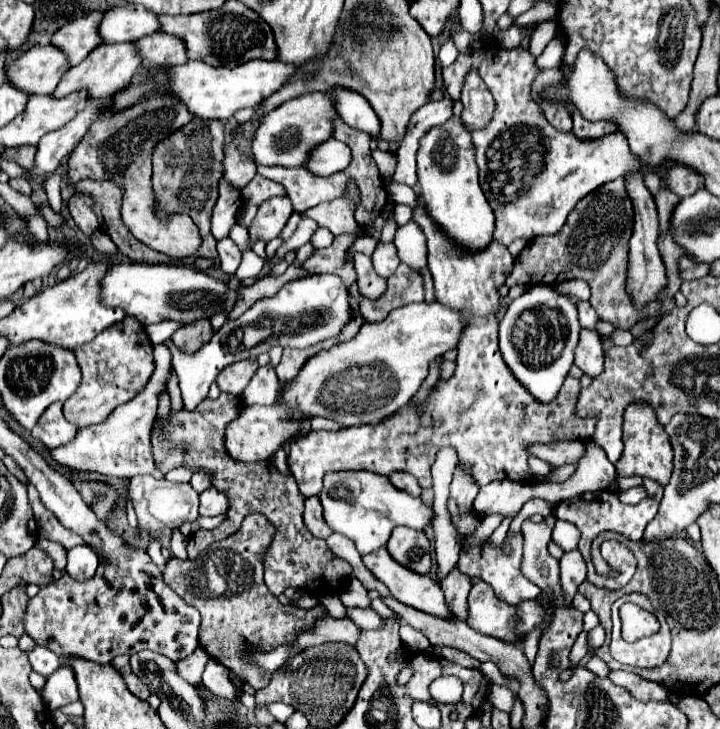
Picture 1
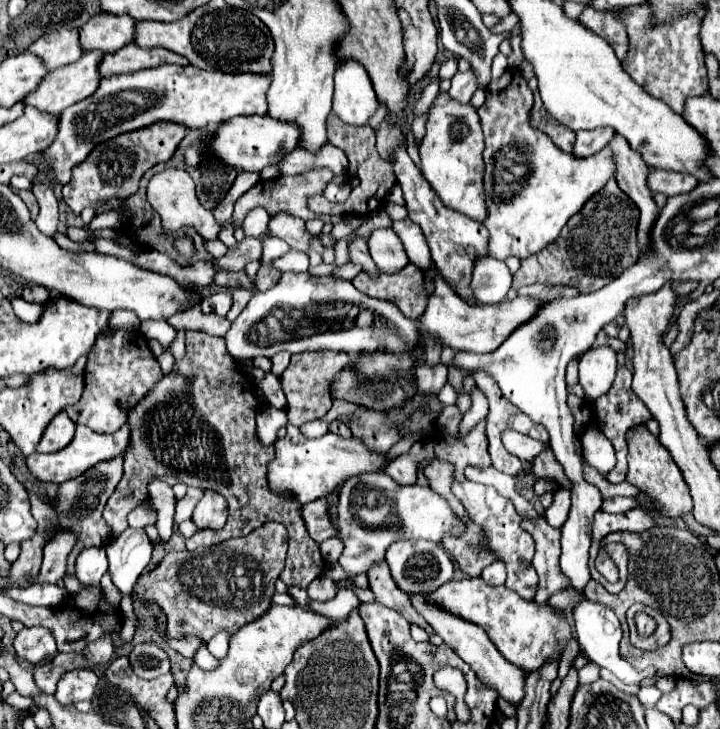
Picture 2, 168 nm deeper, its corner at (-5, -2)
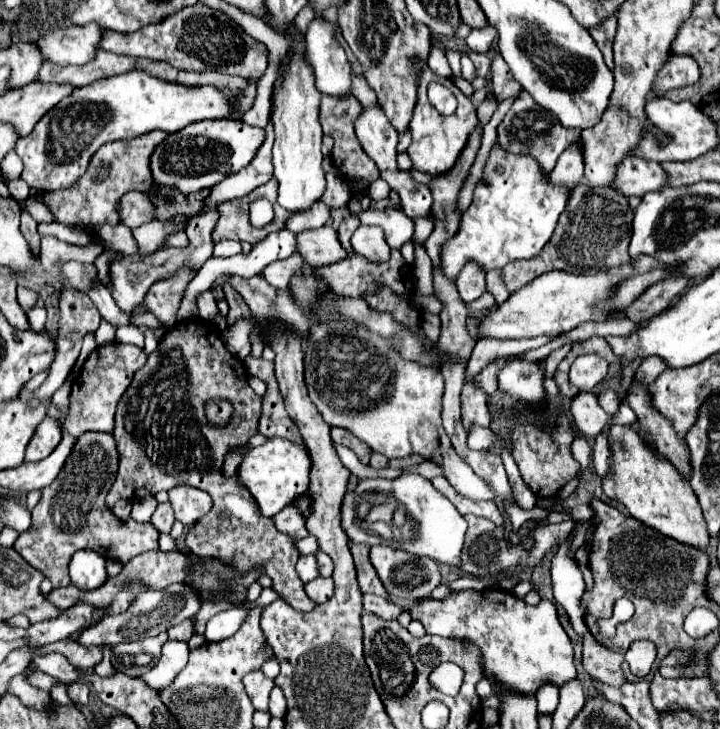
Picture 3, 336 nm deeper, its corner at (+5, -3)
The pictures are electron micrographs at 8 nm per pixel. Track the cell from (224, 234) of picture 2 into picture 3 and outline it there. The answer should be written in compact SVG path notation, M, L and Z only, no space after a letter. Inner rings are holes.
M220 241L214 247L214 257L232 257L236 253L242 253L242 249L238 249L238 241Z

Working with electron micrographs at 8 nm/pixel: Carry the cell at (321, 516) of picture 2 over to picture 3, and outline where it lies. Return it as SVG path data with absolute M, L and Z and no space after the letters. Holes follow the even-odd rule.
M294 505L284 507L278 515L272 517L272 521L274 521L274 527L280 533L286 533L286 535L290 535L294 539L302 539L302 537L308 535L306 525L304 525L304 517L300 515L300 511Z

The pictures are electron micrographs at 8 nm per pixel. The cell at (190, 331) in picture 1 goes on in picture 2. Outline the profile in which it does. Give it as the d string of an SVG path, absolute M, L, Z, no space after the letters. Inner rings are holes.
M186 330L186 356L182 362L174 364L174 376L164 376L136 408L128 412L128 424L132 426L130 446L126 450L124 458L124 476L116 486L116 492L110 496L106 508L104 508L104 522L110 530L110 538L114 540L120 532L128 528L128 512L132 512L144 494L148 494L146 484L150 476L160 476L168 484L184 482L188 486L196 488L212 488L220 492L228 502L228 520L226 526L220 530L198 530L188 542L188 550L194 550L198 546L212 546L218 542L224 542L228 538L238 538L248 535L252 530L262 526L268 520L282 522L288 528L290 540L288 540L288 556L286 566L280 574L280 580L290 586L306 588L312 580L320 578L326 570L324 558L320 554L320 546L308 536L308 530L302 520L302 506L292 494L276 494L268 486L268 462L274 458L274 446L260 446L254 434L256 426L256 414L260 410L260 402L256 398L256 386L246 378L246 374L234 370L236 362L228 356L224 338L210 336L206 332L194 332Z

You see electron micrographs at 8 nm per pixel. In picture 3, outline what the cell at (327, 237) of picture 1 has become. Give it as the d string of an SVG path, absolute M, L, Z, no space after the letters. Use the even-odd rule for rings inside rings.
M368 209L360 213L362 225L378 225L384 229L386 243L392 249L400 249L414 235L414 223L410 217L402 215L400 209Z

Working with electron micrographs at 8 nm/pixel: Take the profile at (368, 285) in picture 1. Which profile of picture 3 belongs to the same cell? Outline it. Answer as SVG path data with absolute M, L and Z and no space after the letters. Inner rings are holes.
M348 215L348 217L342 219L340 225L338 225L338 237L340 237L344 249L350 251L350 253L354 253L354 251L352 251L352 245L350 245L350 235L356 231L356 227L358 227L358 217L356 217L356 215Z

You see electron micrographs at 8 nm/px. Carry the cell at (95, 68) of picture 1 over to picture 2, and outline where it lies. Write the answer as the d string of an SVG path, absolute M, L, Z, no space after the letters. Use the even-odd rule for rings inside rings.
M88 52L84 54L78 62L74 64L68 64L64 68L58 68L54 72L48 72L44 76L44 80L40 82L38 90L34 90L32 94L28 94L24 98L26 104L38 108L38 110L44 110L44 112L50 112L50 114L60 114L62 110L66 110L68 106L76 104L76 102L82 102L84 98L92 96L96 92L96 86L100 84L100 58L104 58L104 52Z

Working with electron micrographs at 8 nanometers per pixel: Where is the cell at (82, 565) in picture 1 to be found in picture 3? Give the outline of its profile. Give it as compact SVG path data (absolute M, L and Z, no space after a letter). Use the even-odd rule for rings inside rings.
M76 551L70 561L72 583L84 591L92 591L106 583L106 559L94 551Z

